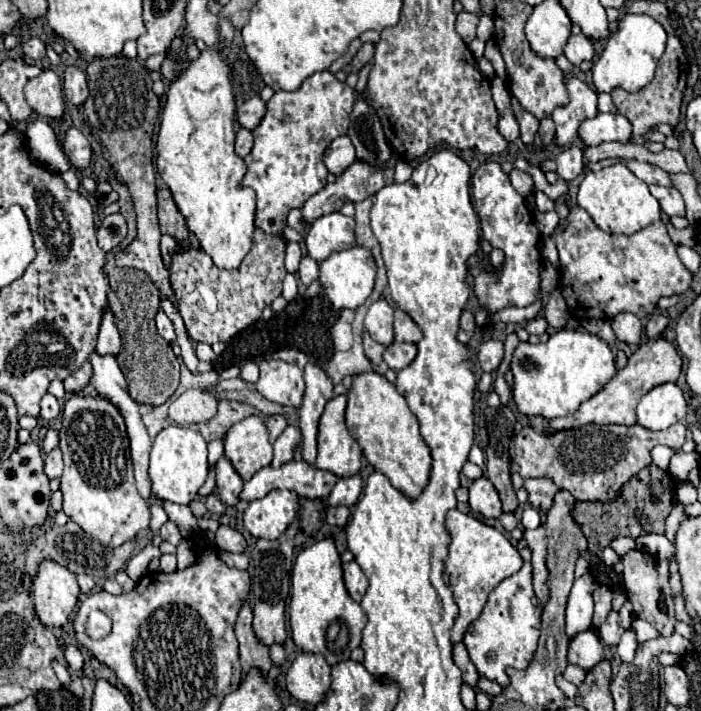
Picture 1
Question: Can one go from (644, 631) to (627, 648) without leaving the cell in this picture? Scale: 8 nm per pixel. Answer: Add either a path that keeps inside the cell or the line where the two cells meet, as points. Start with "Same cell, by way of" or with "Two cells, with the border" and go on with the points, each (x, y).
Two cells, with the border (630, 628), (633, 629), (633, 634), (636, 634), (636, 639), (638, 643)

